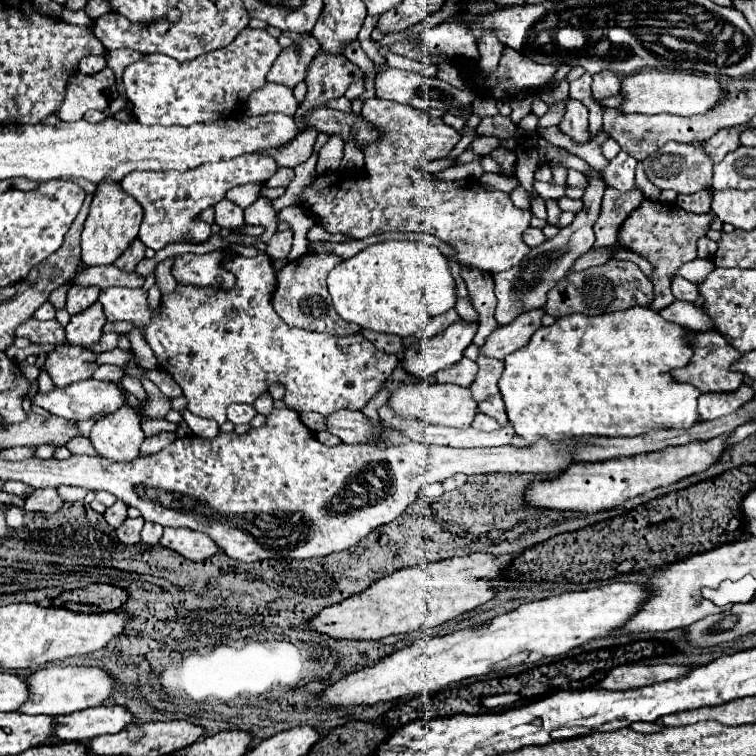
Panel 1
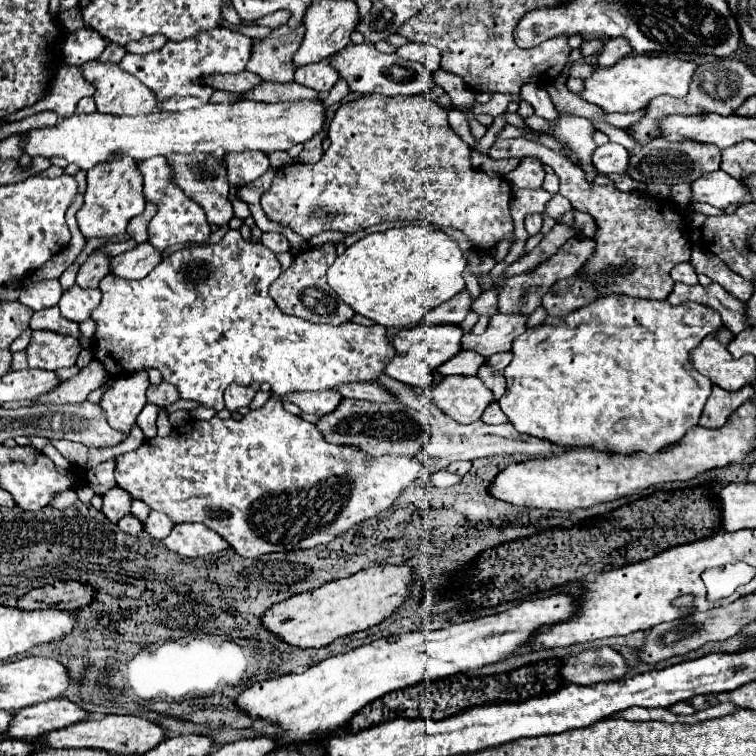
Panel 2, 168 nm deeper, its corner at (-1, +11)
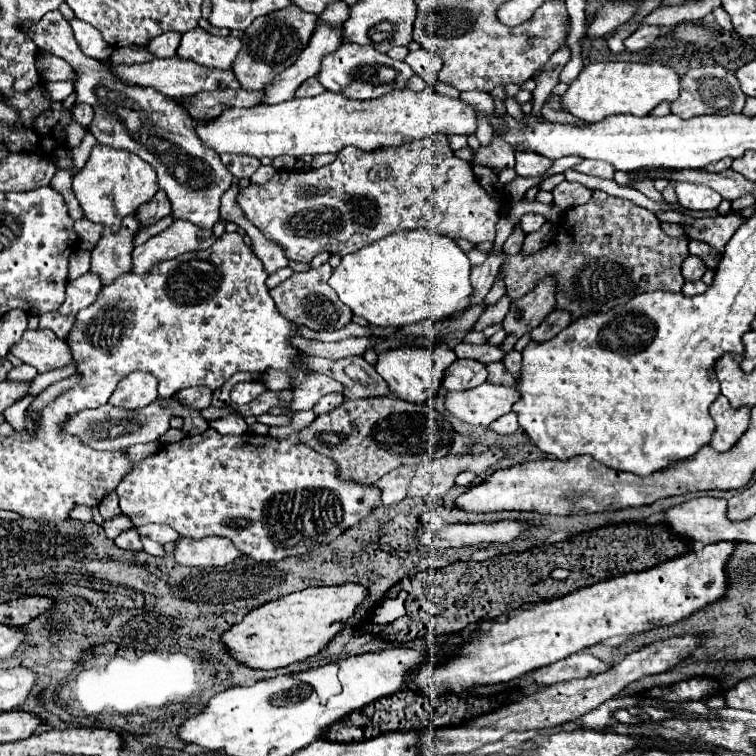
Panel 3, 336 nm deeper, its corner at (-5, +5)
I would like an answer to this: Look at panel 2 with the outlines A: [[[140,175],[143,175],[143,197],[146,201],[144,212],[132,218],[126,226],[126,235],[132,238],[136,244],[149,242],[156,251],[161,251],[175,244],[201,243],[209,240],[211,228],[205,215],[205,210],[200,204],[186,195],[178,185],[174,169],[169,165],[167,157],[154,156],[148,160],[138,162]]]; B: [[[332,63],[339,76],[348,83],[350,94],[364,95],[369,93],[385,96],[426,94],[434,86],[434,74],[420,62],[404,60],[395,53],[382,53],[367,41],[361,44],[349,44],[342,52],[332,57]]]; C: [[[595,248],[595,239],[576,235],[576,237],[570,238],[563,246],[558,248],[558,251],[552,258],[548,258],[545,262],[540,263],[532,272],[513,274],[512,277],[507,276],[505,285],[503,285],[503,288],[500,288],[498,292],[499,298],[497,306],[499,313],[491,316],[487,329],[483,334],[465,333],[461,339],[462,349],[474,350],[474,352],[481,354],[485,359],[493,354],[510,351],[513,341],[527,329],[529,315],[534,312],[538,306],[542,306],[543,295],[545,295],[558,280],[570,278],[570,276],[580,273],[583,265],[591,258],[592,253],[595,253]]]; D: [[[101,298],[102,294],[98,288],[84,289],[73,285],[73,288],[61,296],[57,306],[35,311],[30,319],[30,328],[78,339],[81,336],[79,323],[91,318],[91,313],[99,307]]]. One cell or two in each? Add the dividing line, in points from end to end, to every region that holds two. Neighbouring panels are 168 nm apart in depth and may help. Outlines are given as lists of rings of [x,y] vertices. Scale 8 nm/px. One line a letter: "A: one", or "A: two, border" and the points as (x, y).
A: two, border (146, 203), (150, 203), (155, 208), (155, 213), (147, 224), (148, 241)
B: one
C: two, border (499, 313), (522, 313), (528, 316)
D: two, border (58, 304), (59, 311), (67, 319), (78, 323)

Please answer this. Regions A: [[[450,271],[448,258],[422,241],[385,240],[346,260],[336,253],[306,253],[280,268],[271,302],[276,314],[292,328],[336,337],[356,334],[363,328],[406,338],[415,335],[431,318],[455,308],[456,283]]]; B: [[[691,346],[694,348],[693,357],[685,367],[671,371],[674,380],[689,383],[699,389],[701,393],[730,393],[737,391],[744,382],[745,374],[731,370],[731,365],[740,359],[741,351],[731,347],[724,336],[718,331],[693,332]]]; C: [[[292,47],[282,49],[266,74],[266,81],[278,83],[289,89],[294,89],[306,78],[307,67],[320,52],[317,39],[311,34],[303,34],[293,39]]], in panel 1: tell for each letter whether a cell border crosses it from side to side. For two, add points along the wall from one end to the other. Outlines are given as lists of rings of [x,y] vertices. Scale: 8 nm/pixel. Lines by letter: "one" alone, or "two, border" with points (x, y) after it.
A: two, border (343, 260), (327, 275), (326, 288), (334, 309), (347, 322), (354, 323), (358, 327)
B: one
C: one

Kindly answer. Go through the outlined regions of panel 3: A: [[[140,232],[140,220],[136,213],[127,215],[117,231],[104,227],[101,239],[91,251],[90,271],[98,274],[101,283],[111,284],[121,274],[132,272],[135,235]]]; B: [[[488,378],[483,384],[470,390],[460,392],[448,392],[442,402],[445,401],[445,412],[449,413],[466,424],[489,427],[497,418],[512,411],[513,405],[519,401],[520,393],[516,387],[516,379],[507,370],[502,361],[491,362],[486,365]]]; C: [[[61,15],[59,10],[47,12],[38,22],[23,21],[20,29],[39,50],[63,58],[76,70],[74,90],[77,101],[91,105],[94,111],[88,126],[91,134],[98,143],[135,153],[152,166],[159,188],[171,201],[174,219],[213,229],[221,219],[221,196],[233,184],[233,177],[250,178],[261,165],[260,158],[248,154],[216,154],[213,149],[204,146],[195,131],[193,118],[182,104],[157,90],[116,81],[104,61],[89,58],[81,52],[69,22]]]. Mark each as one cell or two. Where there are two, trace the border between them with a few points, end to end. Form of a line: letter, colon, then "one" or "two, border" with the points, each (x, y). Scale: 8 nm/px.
A: one
B: two, border (487, 381), (490, 383), (515, 385)
C: two, border (220, 154), (220, 162), (234, 176)

